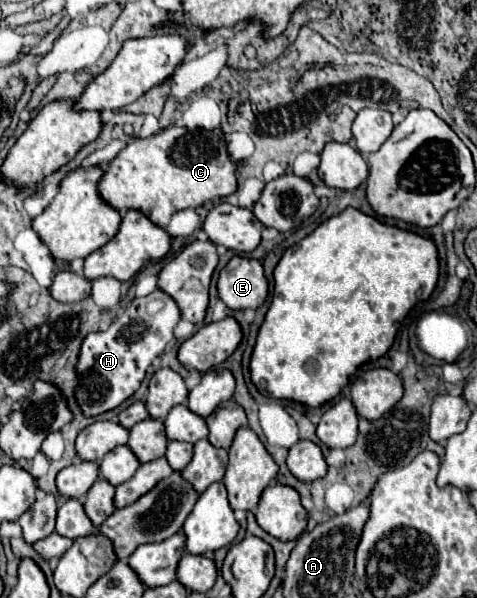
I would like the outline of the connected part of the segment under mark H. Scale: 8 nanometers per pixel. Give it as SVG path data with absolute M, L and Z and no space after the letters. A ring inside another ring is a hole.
M155 290L145 298L135 298L107 332L93 332L81 344L81 356L77 364L79 388L77 402L85 416L97 416L125 402L145 378L149 364L163 354L169 342L175 340L175 326L181 320L181 310L169 294Z

